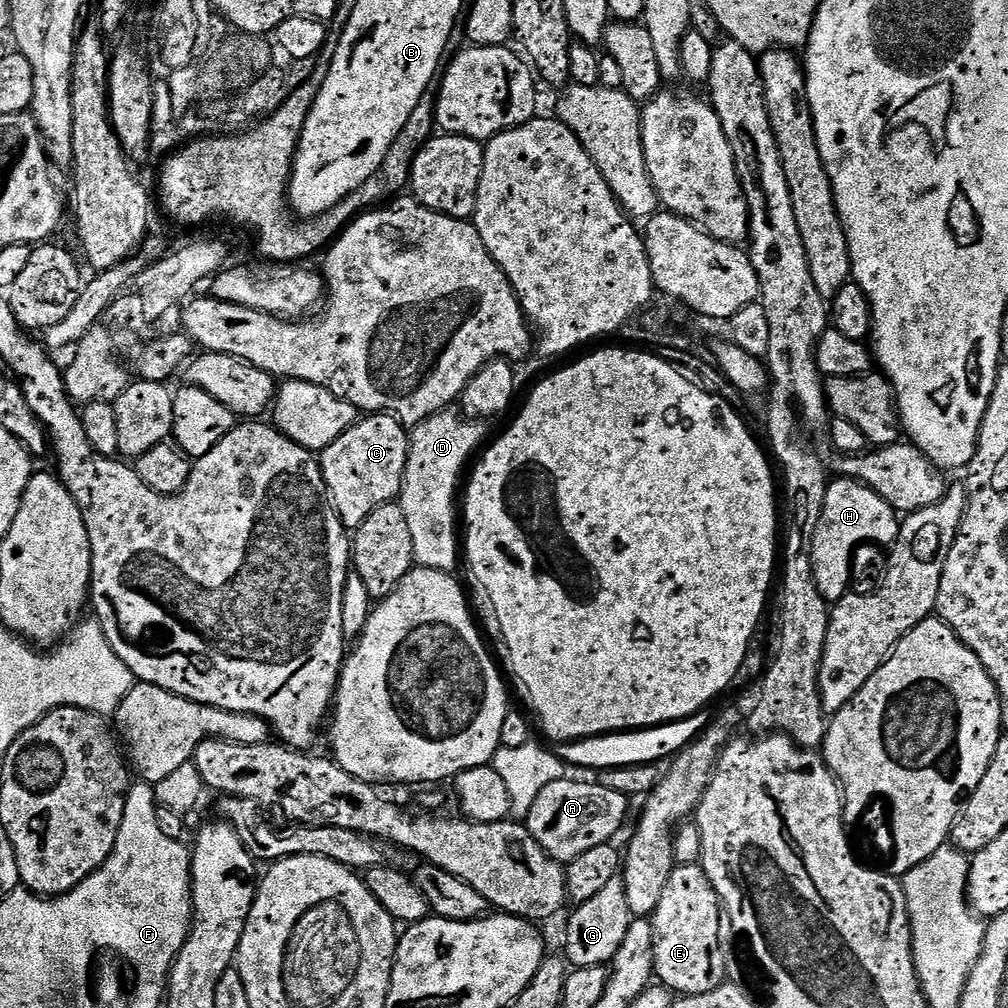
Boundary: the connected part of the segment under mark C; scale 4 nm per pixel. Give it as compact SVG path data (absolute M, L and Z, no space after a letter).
M368 414L352 424L328 448L319 453L320 473L324 476L326 495L336 512L336 517L343 522L345 529L356 530L370 513L384 504L393 503L404 487L404 471L408 465L409 429L394 416L387 414Z

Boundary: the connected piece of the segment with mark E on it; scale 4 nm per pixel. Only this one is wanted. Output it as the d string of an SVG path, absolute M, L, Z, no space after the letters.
M699 863L673 867L650 919L654 934L654 976L663 987L676 994L697 996L725 983L724 948L720 945L722 901Z

